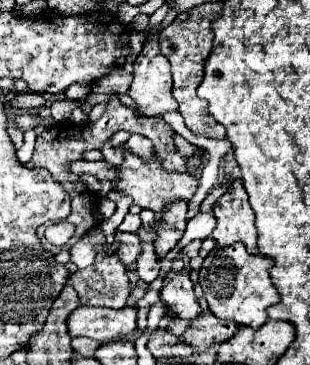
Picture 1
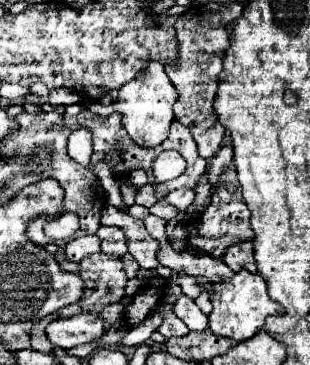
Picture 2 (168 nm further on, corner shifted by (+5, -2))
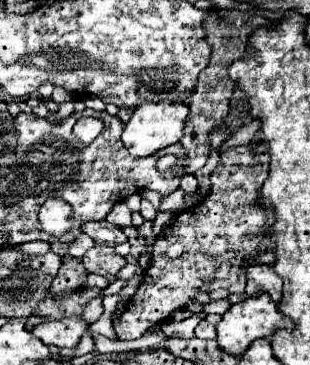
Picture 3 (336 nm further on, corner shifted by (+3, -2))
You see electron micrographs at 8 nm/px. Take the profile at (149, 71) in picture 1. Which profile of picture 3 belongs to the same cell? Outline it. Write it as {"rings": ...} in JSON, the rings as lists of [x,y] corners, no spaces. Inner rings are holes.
{"rings":[[[142,101],[142,105],[136,109],[132,119],[126,123],[122,133],[122,143],[130,151],[132,157],[150,157],[156,155],[160,149],[178,143],[184,135],[184,125],[188,121],[190,109],[182,103],[152,103]]]}

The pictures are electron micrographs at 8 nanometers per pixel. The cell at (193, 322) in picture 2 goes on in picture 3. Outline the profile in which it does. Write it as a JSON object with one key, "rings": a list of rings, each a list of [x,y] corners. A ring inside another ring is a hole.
{"rings":[[[206,319],[200,321],[200,325],[196,327],[196,337],[198,339],[214,339],[216,337],[216,327],[210,325]]]}

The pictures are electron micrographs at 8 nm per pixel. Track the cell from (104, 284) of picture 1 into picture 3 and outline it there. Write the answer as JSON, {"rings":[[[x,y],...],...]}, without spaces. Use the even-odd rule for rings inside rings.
{"rings":[[[94,245],[86,251],[82,257],[82,263],[88,273],[98,273],[106,277],[108,281],[116,279],[116,273],[126,265],[126,259],[114,251],[114,247],[108,245]]]}

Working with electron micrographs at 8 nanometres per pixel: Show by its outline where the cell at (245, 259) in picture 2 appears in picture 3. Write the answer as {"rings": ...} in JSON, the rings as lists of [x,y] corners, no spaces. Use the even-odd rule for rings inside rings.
{"rings":[[[252,265],[252,267],[248,267],[246,295],[256,297],[260,293],[270,295],[272,301],[276,301],[276,303],[282,301],[282,281],[270,265]]]}

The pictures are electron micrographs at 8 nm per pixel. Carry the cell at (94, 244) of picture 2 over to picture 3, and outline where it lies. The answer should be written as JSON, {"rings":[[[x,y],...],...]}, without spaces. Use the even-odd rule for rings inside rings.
{"rings":[[[80,233],[80,235],[70,243],[66,255],[68,255],[68,257],[78,257],[78,259],[80,259],[80,257],[84,257],[84,253],[86,253],[92,245],[94,245],[94,241],[92,241],[88,235]]]}

